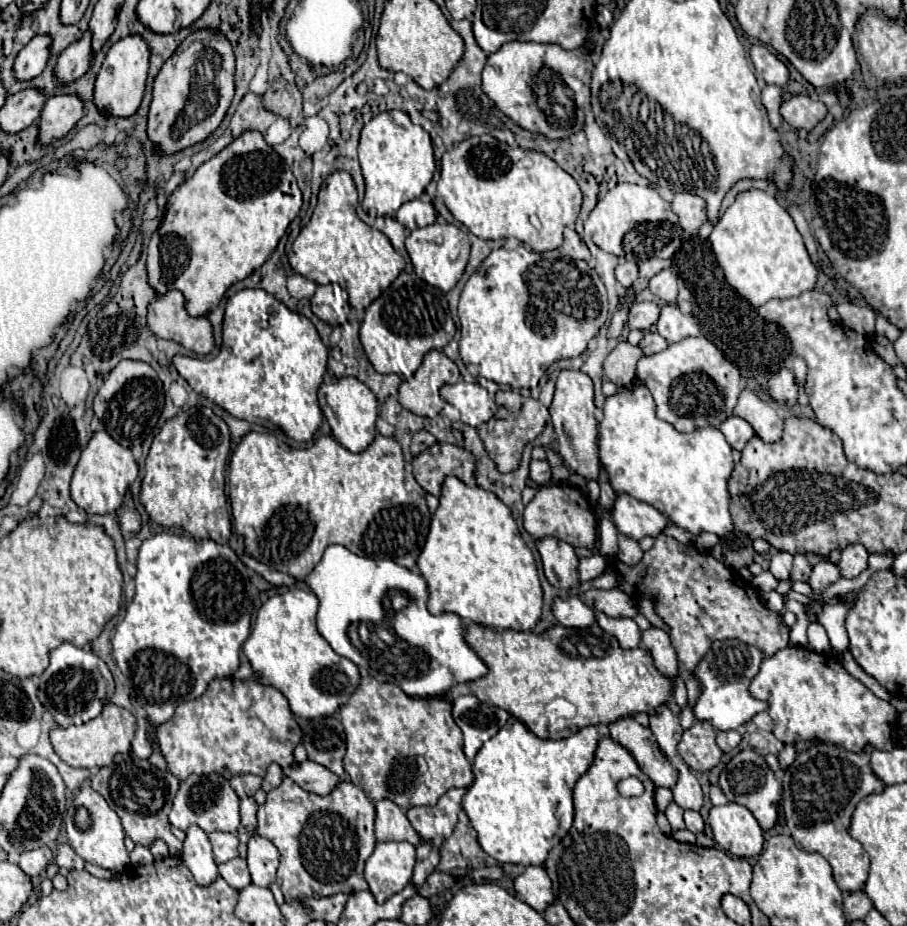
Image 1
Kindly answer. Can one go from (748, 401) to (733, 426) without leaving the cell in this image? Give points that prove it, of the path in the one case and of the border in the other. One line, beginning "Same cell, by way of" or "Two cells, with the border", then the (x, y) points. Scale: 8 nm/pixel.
Two cells, with the border (733, 416), (738, 416), (742, 419), (745, 419), (752, 426), (752, 429), (754, 429), (755, 434)

